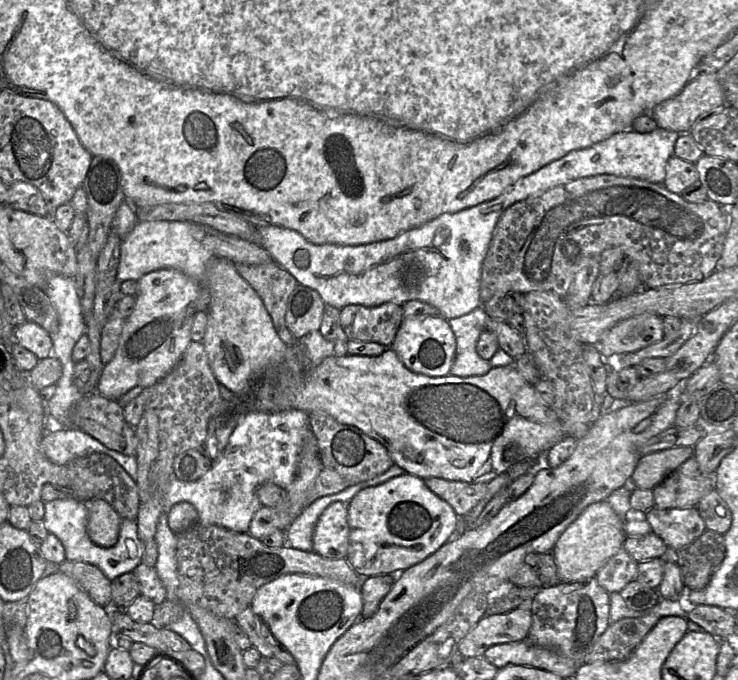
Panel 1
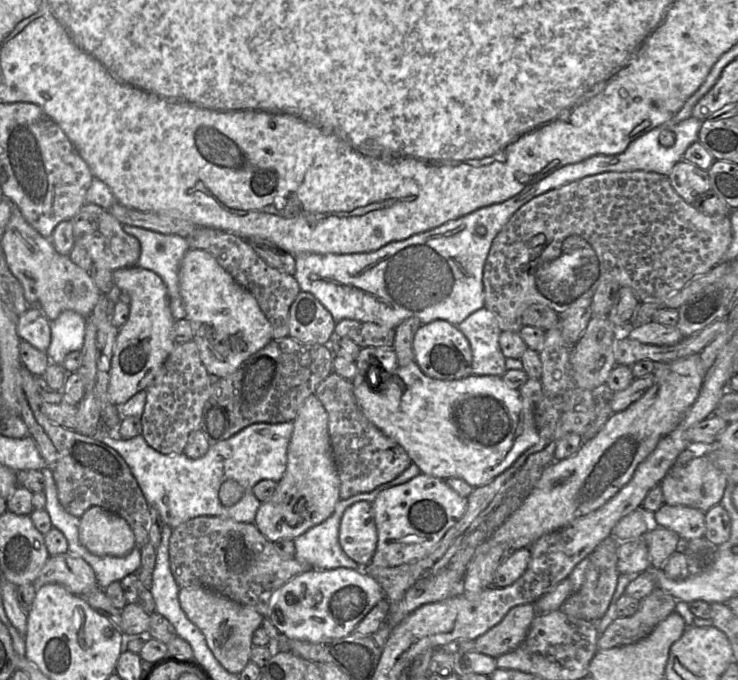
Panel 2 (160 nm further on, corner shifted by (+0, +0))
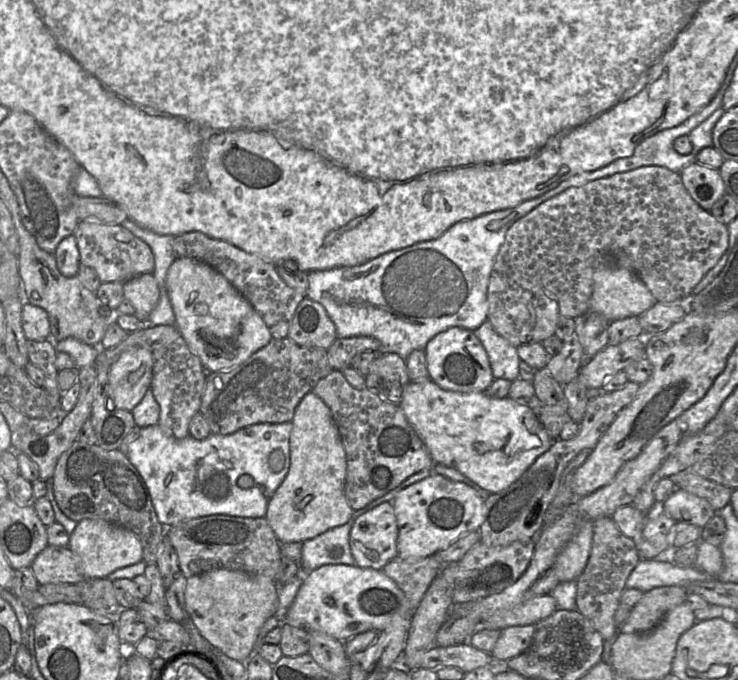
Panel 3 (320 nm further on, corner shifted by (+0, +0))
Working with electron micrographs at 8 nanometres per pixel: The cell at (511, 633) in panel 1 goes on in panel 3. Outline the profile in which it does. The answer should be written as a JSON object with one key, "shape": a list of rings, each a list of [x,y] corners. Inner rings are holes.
{"shape":[[[535,625],[511,626],[500,631],[500,636],[490,652],[497,662],[506,662],[526,651],[535,632]]]}

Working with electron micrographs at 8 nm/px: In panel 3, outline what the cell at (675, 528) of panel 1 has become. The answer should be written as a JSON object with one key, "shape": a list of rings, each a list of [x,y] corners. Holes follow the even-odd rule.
{"shape":[[[675,489],[662,507],[663,512],[675,521],[689,522],[702,528],[718,513],[706,499],[682,489]]]}

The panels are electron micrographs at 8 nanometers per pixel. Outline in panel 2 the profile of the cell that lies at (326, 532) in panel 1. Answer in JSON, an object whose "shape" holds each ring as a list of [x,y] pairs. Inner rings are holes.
{"shape":[[[356,502],[342,515],[339,544],[345,554],[360,566],[367,566],[377,547],[377,529],[372,504]]]}

